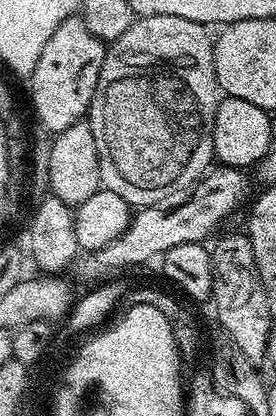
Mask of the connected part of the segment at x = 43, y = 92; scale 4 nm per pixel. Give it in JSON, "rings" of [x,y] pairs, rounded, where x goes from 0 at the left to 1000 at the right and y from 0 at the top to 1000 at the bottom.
{"rings":[[[261,41],[207,60],[207,79],[178,89],[149,137],[105,183],[112,248],[127,255],[138,293],[188,320],[250,310],[290,293],[330,260],[330,236],[351,214],[351,185],[366,185],[366,156],[380,130],[370,94],[337,89],[297,43]]]}

